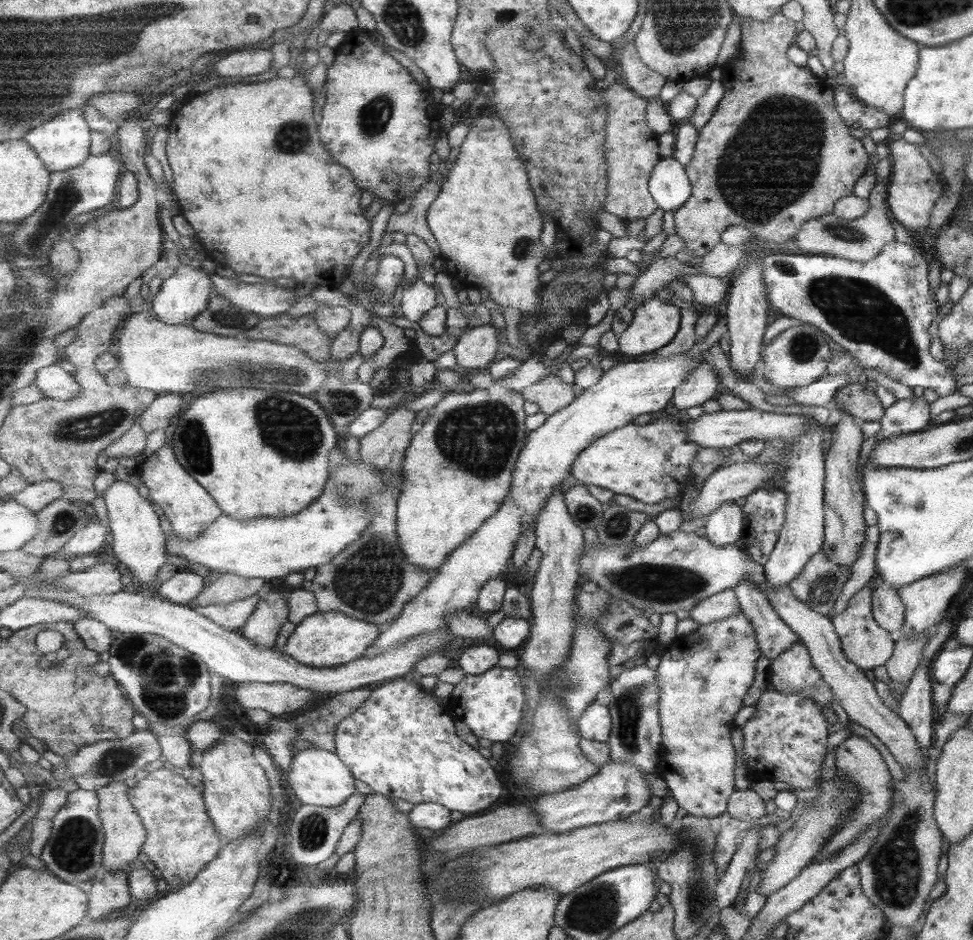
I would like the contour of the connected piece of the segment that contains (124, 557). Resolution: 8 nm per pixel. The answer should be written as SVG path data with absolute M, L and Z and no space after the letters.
M116 480L104 494L107 503L110 526L114 534L114 545L111 547L112 558L122 563L134 573L148 590L159 592L162 581L158 582L158 574L162 566L169 564L168 533L162 528L160 514L154 510L154 501L140 494L137 486L130 481Z

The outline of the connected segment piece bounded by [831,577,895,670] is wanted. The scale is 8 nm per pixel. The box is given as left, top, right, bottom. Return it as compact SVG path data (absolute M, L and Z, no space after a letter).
M874 577L848 600L848 605L842 612L834 614L831 619L845 658L863 670L884 666L892 657L895 648L894 640L891 638L892 634L878 626L873 620L872 592L876 587L873 581Z

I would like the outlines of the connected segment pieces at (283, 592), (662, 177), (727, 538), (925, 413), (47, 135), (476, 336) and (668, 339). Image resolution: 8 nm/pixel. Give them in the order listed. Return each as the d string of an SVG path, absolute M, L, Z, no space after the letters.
M269 586L262 591L260 593L262 599L258 603L258 608L252 614L247 627L242 630L242 634L246 634L247 638L249 637L254 643L257 643L259 647L276 648L278 638L281 637L281 631L291 618L289 593L290 590L282 586L276 586L274 589Z
M675 157L663 159L658 164L650 188L654 199L665 212L676 213L693 196L693 185L687 167Z
M726 501L706 520L706 538L714 545L732 545L741 540L744 526L745 514L736 501Z
M922 396L896 400L879 421L881 432L875 435L876 438L880 440L892 435L922 431L931 420L929 408L930 404Z
M83 108L68 109L62 111L62 113L58 113L58 117L54 117L52 121L34 128L26 138L34 146L34 149L41 154L46 167L52 172L79 168L88 161L88 158L92 154L93 131Z
M492 324L469 328L456 345L458 364L466 368L487 368L500 352L499 332Z
M657 297L635 310L634 322L618 337L620 351L636 356L668 346L681 332L682 308Z

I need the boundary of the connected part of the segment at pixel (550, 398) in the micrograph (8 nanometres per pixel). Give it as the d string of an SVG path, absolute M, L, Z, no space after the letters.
M558 370L522 392L526 400L540 404L541 412L547 416L557 414L577 399L574 383L564 381L564 377L558 373Z

